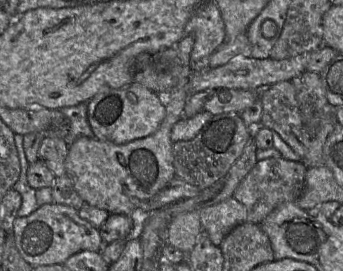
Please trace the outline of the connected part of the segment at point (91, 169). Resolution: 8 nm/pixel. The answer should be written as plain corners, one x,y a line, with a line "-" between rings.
187,34
175,46
183,66
181,80
176,88
168,91
168,94
157,94
166,107
166,115
154,134
126,144
115,144
82,136
69,146
65,160
66,175
72,180
75,190
85,204
106,210
110,214
131,216
133,224
135,222
136,225
139,219
146,216
137,216
138,207
175,178
171,131
173,126
183,118
187,98
186,85
193,72
190,59
193,45
194,37

